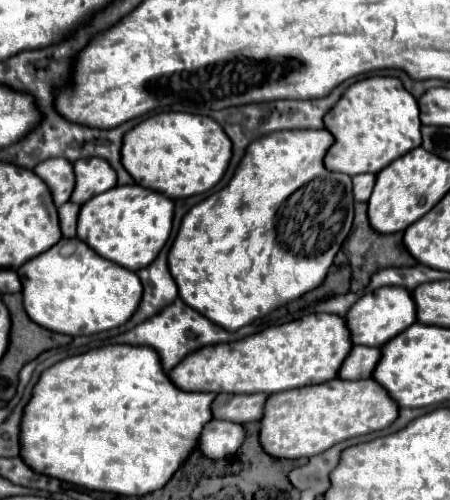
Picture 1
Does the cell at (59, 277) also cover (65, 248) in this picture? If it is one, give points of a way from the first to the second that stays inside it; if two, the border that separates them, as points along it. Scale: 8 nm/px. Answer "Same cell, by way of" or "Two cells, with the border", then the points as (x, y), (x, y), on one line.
Same cell, by way of (53, 252)

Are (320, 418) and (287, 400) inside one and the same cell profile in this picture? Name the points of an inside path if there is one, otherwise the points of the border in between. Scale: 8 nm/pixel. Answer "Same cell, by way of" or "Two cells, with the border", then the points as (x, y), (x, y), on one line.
Same cell, by way of (305, 409)

